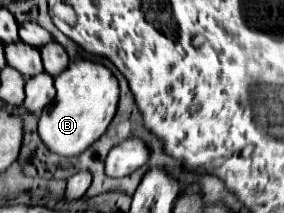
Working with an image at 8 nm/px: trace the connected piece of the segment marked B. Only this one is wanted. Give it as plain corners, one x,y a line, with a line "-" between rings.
78,60
72,62
58,78
54,78
54,86
56,98
50,106
44,108
40,116
38,134
48,150
52,150
54,154
66,158
80,156
88,146
92,146
92,142
96,142
106,132
110,120
114,118
118,106
118,80
102,64

